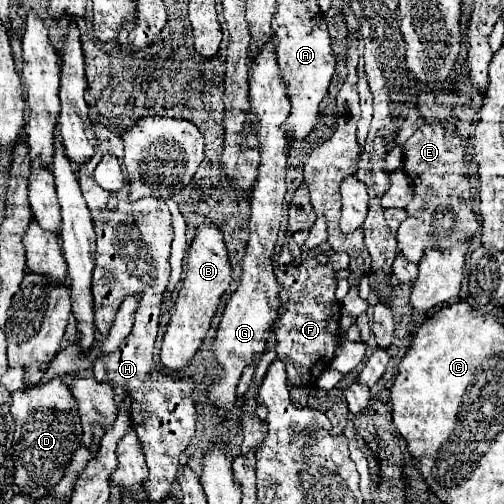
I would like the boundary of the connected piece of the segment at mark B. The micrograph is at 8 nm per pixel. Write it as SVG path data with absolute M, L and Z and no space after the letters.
M206 223L206 225L198 227L198 233L190 245L186 263L188 263L188 273L182 279L184 285L170 311L170 323L166 327L166 333L162 339L162 351L160 351L162 367L168 373L182 371L188 365L188 361L192 359L192 355L198 351L198 347L210 327L210 319L218 309L220 297L224 295L224 291L228 289L228 283L232 281L232 267L230 267L230 261L226 255L226 245L224 245L220 229L216 225Z

